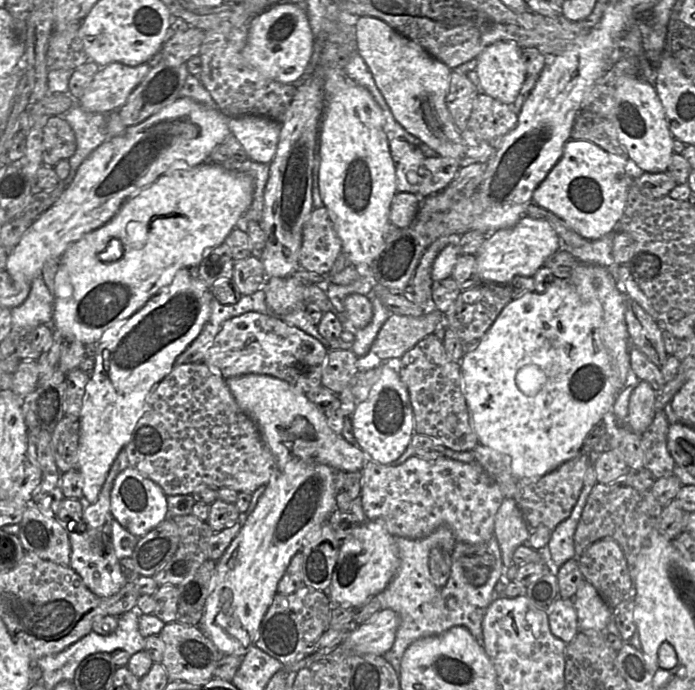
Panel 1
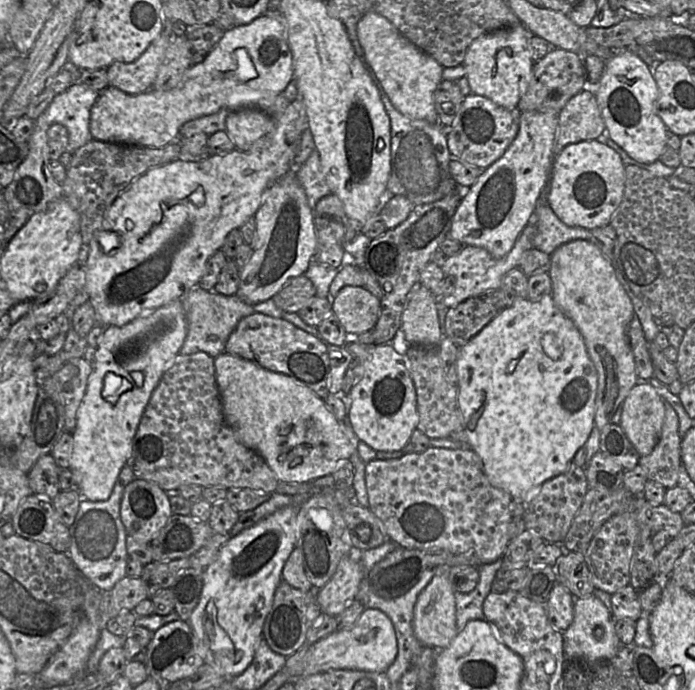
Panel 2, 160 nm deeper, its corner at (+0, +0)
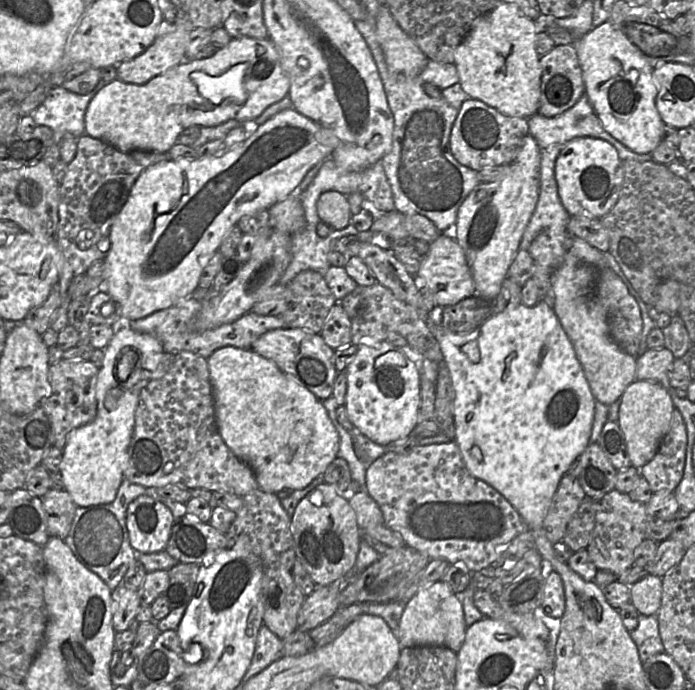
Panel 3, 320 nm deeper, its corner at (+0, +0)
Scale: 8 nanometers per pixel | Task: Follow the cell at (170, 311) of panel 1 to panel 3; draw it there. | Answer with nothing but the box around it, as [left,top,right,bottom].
[59,321,164,507]

